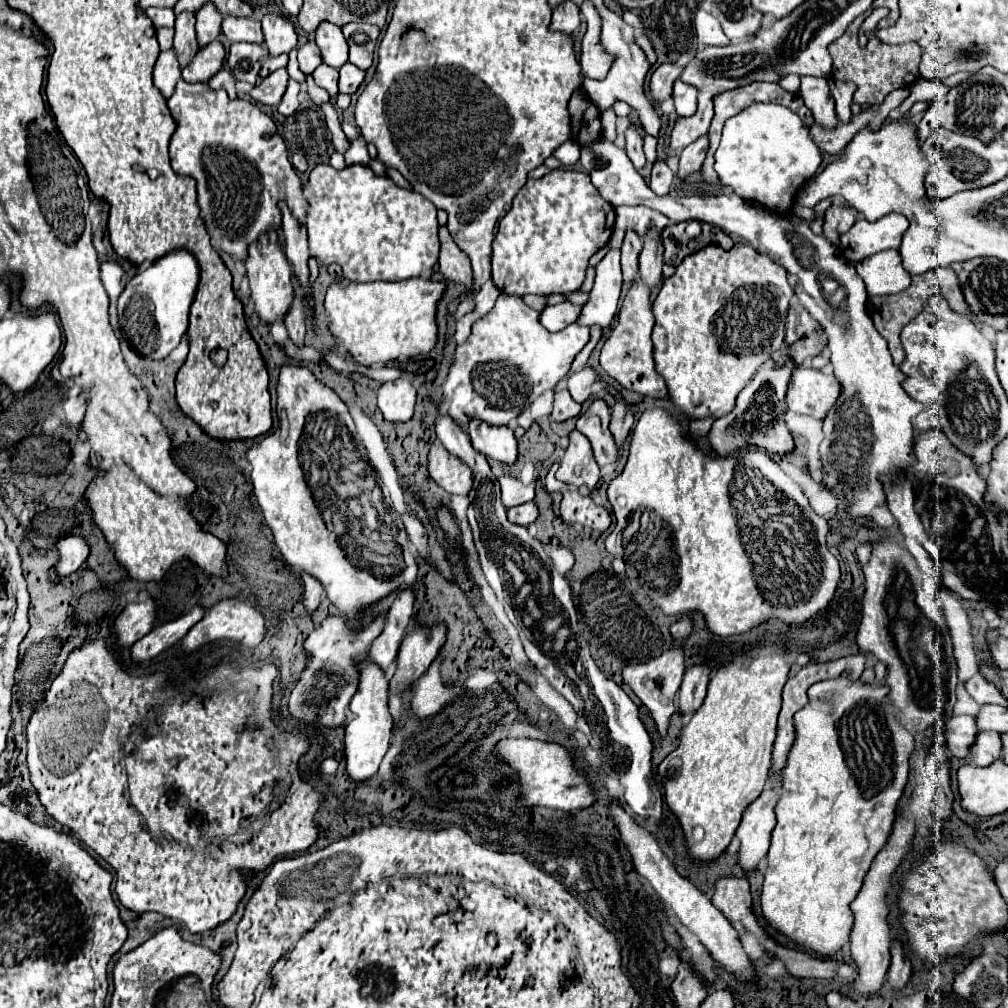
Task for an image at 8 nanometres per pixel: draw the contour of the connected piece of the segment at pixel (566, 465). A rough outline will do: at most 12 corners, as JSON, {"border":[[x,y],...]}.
{"border":[[582,432],[570,434],[556,478],[596,488],[600,468]]}

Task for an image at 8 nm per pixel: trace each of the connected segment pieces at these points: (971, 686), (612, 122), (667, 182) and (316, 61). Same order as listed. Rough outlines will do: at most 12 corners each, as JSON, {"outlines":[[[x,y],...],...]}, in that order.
{"outlines":[[[980,672],[966,682],[966,690],[980,706],[1006,706],[996,684]],[[612,110],[602,114],[602,136],[616,140],[616,114]],[[666,162],[652,168],[650,188],[658,196],[672,192],[674,172]],[[306,42],[298,50],[298,64],[312,74],[322,64],[320,48]]]}

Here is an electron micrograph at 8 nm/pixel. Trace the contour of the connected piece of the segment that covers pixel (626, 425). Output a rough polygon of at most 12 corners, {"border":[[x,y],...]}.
{"border":[[628,410],[624,418],[612,418],[610,430],[618,448],[626,440],[634,412]]}

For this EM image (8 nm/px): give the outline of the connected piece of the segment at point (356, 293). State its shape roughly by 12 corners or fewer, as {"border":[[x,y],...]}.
{"border":[[336,280],[330,330],[362,366],[428,354],[448,284]]}

